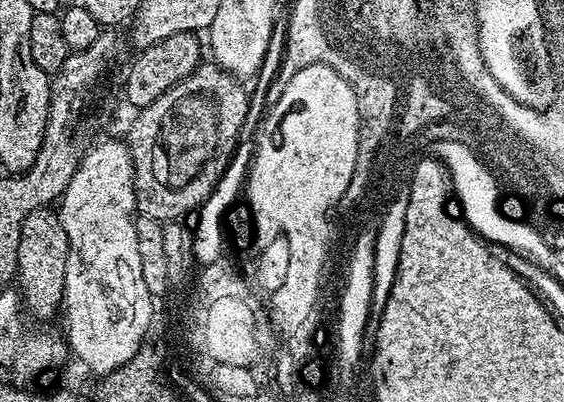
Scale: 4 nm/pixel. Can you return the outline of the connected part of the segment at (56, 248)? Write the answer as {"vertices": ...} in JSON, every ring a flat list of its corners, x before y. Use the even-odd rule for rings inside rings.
{"vertices":[[48,206,35,209,22,225,16,272,17,285,30,314,45,319,60,310,67,266,68,236,58,212]]}

